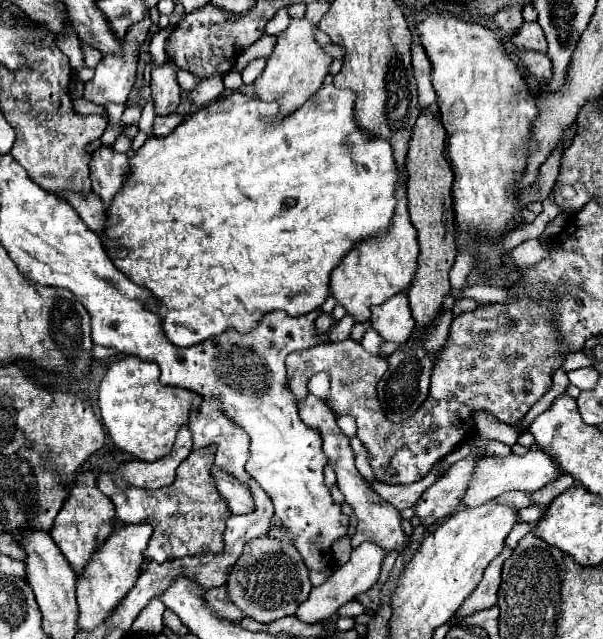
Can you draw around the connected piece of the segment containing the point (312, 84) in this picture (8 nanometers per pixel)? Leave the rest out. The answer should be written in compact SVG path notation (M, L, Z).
M291 18L289 26L277 36L277 44L273 54L267 58L267 66L263 74L255 80L255 94L261 100L279 100L279 114L287 116L297 106L301 106L309 96L313 96L323 78L329 74L329 66L333 58L325 52L325 46L315 40L317 26L305 18Z

